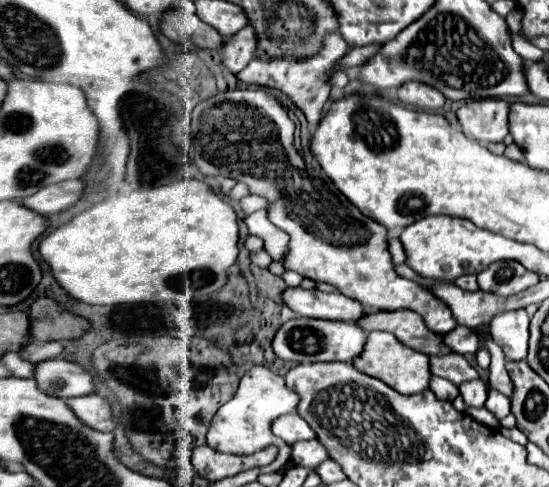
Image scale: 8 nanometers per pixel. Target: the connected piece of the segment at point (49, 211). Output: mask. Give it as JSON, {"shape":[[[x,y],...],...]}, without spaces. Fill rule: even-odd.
{"shape":[[[64,180],[48,188],[42,188],[40,192],[36,192],[36,196],[28,196],[28,200],[24,200],[24,206],[36,210],[42,216],[52,216],[74,206],[80,200],[82,190],[82,180]]]}

